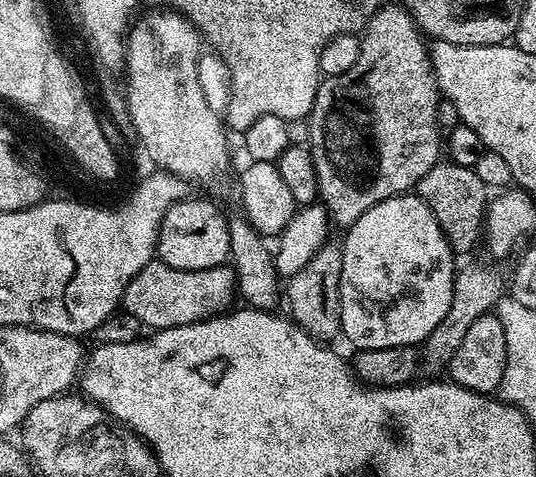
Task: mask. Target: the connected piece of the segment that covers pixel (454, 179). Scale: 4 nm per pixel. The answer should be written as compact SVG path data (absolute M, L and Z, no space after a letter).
M439 162L420 178L416 194L436 214L436 222L440 222L440 230L450 243L450 248L459 257L466 256L473 250L484 236L484 217L488 203L488 189L480 177L468 166L456 166L449 162Z

